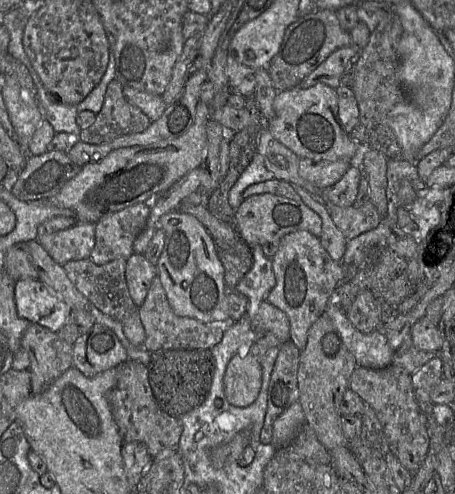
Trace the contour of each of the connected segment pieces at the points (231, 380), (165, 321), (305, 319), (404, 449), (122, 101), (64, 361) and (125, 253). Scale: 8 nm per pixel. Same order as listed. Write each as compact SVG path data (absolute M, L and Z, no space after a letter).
M272 333L259 334L250 347L231 358L223 385L225 397L232 406L248 407L257 399L262 380L262 358L270 348L281 344Z
M158 275L154 277L143 305L138 307L138 313L145 330L143 346L149 352L211 349L222 340L224 335L224 326L221 324L204 323L193 318L176 315L168 302Z
M304 230L285 235L281 239L279 248L271 258L271 261L276 284L269 292L266 301L287 315L290 327L290 340L302 351L307 344L308 330L330 304L337 286L344 279L344 267L341 263L331 258L322 246L319 237Z
M393 364L384 369L357 366L350 377L349 388L375 411L383 426L390 452L408 471L416 473L429 452L430 414L425 414L417 404L411 375Z
M114 78L108 85L102 109L95 122L82 129L75 140L102 145L113 140L145 131L152 121L123 94L123 86Z
M31 323L25 330L21 347L27 351L30 358L31 392L34 395L42 393L73 365L73 345L61 339L58 333L39 324Z
M138 203L103 217L96 223L95 246L90 259L104 265L116 259L127 260L133 253L133 244L148 225L151 209Z

